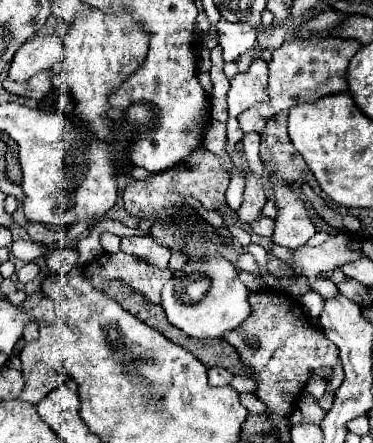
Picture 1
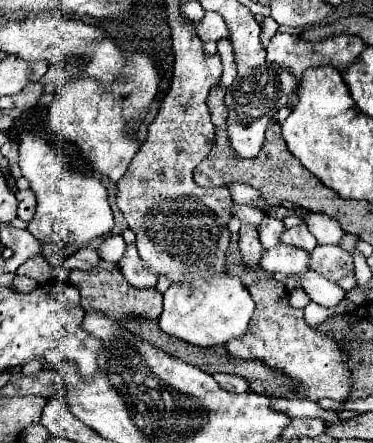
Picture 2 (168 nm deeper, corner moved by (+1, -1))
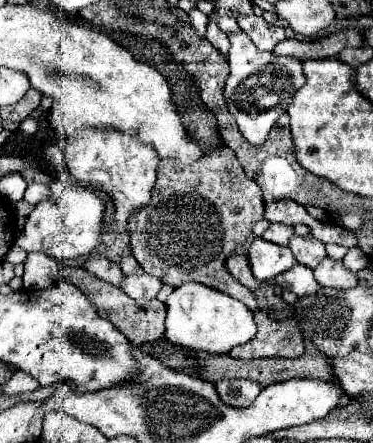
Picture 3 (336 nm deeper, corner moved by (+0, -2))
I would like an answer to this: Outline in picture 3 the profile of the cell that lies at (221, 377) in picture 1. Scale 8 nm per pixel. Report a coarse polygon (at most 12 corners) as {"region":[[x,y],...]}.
{"region":[[245,379],[219,381],[223,403],[249,407],[263,391]]}

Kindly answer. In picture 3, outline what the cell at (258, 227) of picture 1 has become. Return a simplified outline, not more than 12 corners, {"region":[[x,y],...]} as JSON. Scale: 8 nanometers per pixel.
{"region":[[273,223],[261,237],[265,241],[287,245],[293,227]]}

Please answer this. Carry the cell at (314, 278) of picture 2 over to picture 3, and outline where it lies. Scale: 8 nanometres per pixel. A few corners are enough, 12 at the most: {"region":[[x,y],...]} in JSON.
{"region":[[295,265],[275,277],[281,289],[295,295],[319,291],[313,271]]}

